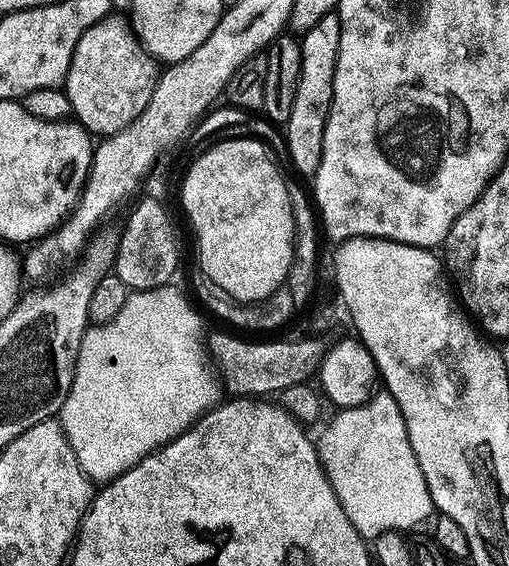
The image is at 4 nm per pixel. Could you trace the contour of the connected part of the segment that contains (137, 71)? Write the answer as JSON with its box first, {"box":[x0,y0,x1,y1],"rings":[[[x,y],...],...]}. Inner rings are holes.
{"box":[65,19,157,138],"rings":[[[115,19],[102,20],[81,34],[65,81],[71,116],[99,138],[125,130],[149,106],[157,79],[156,63],[143,52],[128,25]]]}

